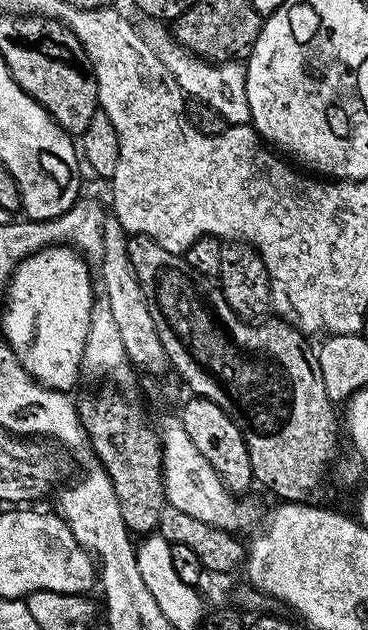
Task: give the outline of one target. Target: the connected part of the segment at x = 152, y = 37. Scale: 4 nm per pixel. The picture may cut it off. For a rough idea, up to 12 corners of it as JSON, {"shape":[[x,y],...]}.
{"shape":[[167,23],[138,28],[185,97],[231,127],[251,123],[247,65],[215,63],[175,40]]}

